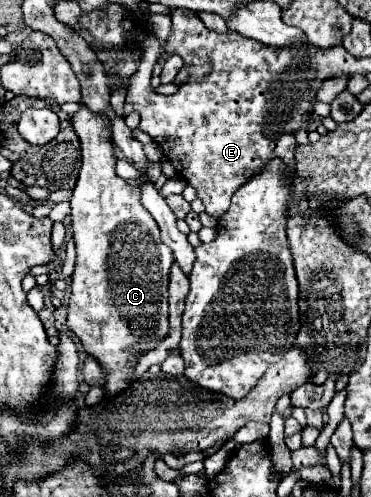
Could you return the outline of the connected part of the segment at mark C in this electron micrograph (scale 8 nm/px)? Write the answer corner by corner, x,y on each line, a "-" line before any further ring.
81,104
79,112
71,114
69,118
81,142
83,164
71,198
71,226
77,248
77,264
71,276
73,284
67,306
67,328
81,340
83,350
103,366
107,374
103,382
103,392
105,398
111,398
119,396
133,382
133,370
141,358
139,354
157,348
157,344
169,332
167,278
175,258
171,248
161,242
157,222
143,208
139,188
127,184
115,174
117,154
111,138
109,116
103,112
91,112
85,104

